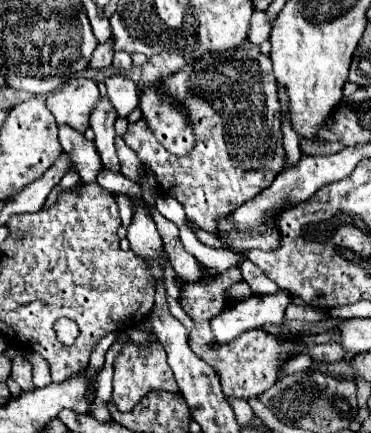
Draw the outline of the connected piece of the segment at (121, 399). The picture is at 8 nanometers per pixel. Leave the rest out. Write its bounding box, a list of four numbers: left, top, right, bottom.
[112,336,180,412]

